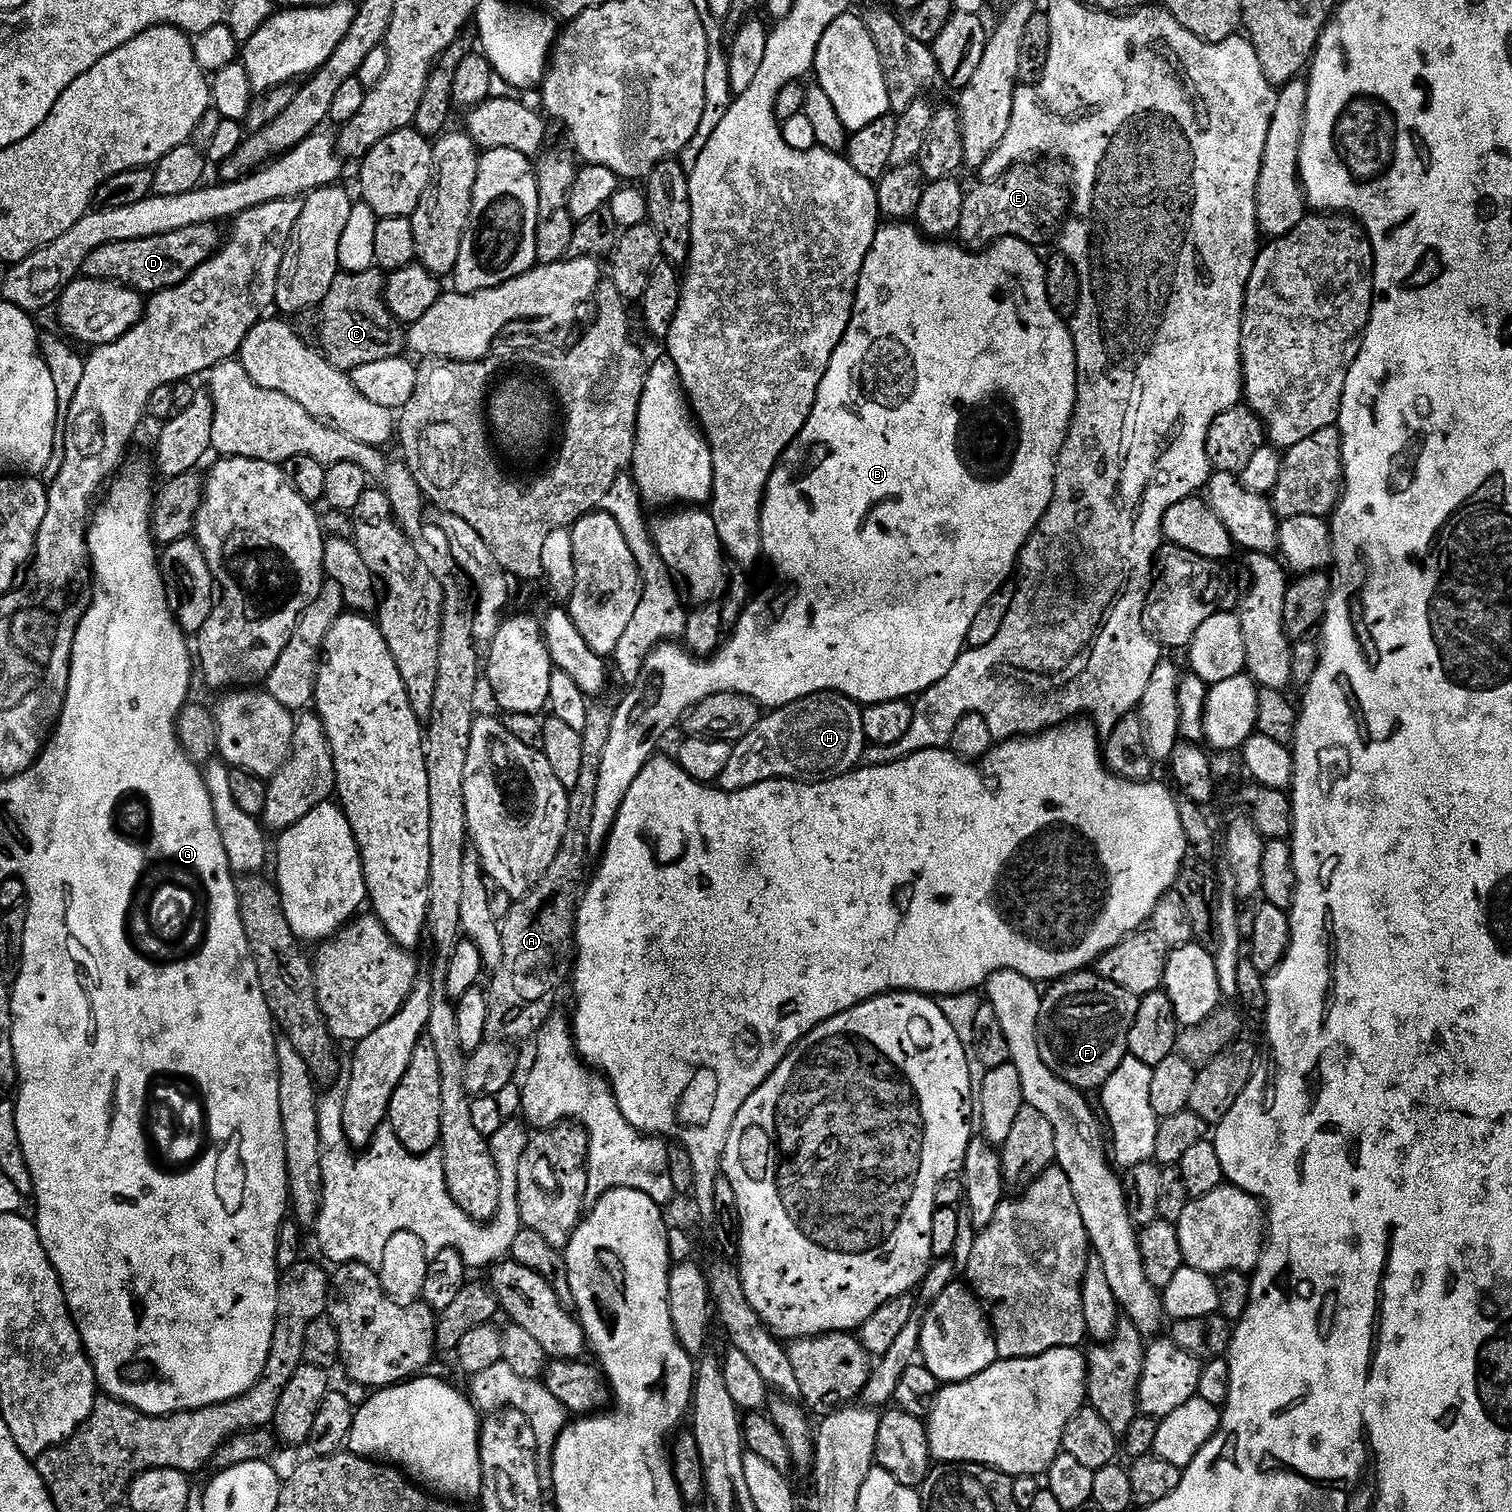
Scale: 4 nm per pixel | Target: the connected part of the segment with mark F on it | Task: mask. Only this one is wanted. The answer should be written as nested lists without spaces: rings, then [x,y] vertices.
[[[1095,970],[1074,972],[1071,976],[1055,981],[1048,992],[1042,996],[1040,1013],[1036,1019],[1038,1050],[1042,1054],[1042,1062],[1046,1062],[1046,1066],[1050,1066],[1052,1073],[1070,1086],[1081,1090],[1103,1089],[1110,1074],[1118,1070],[1118,1066],[1128,1055],[1130,1026],[1134,1026],[1139,1005],[1138,997],[1130,994],[1130,990],[1122,990],[1122,986],[1102,978]]]

